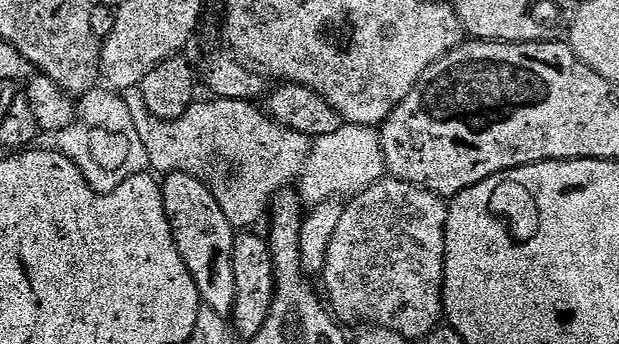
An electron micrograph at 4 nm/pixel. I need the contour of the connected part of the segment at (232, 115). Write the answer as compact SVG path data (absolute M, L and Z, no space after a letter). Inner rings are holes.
M132 88L123 92L130 117L133 118L134 129L142 140L142 147L146 150L148 167L158 175L170 172L190 172L191 175L203 176L204 169L208 168L218 156L237 166L234 179L215 184L216 200L226 216L226 221L232 225L233 230L246 231L256 224L263 216L267 216L271 201L278 192L281 192L291 180L299 176L305 167L306 157L309 155L311 142L302 133L295 133L292 129L278 125L270 118L267 112L256 107L257 104L244 99L214 98L202 101L195 100L188 107L186 113L174 119L160 119L154 117L146 108L145 98L139 88Z

